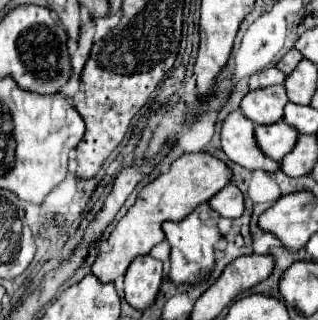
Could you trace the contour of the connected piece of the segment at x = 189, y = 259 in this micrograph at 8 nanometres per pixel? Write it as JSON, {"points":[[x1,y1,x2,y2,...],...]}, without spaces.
{"points":[[197,205,183,221,179,223,163,223,163,231,167,241,171,243,171,271,169,277,173,283,199,283,207,277,207,273,215,267,215,243,221,239,217,229,219,215,207,205]]}

